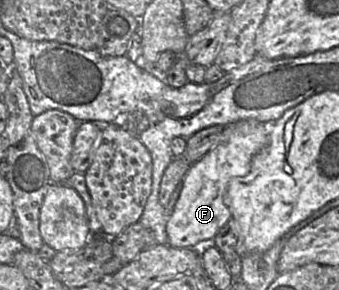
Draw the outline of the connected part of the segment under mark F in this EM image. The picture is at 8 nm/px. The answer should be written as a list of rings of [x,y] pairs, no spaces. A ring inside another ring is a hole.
[[[241,120],[225,125],[218,143],[201,159],[193,163],[183,178],[183,187],[166,223],[168,245],[195,248],[200,242],[213,239],[232,218],[224,203],[229,182],[250,172],[252,158],[269,141],[269,125],[256,120]]]

